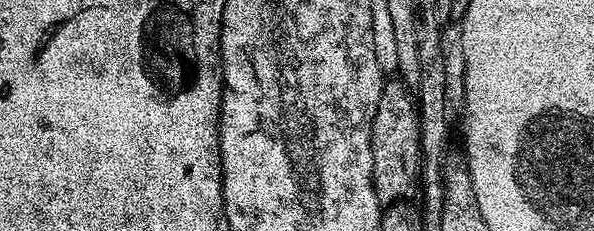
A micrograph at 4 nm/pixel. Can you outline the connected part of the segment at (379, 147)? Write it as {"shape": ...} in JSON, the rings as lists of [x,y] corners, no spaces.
{"shape":[[[390,79],[383,84],[380,107],[372,119],[372,179],[376,195],[383,206],[401,202],[410,192],[415,192],[420,181],[422,148],[418,103],[411,86],[401,79]]]}

